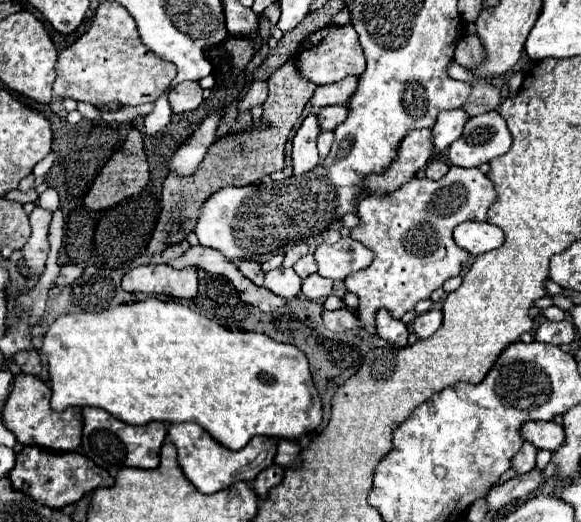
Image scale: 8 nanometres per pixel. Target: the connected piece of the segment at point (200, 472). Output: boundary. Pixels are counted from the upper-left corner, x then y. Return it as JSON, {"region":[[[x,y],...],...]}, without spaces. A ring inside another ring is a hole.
{"region":[[[173,423],[169,427],[169,439],[177,447],[179,463],[181,463],[183,473],[201,493],[217,493],[221,489],[227,489],[235,481],[255,479],[265,467],[273,465],[273,457],[275,457],[275,451],[277,451],[277,441],[269,439],[269,437],[255,437],[243,449],[231,451],[227,447],[221,447],[221,443],[217,443],[213,437],[209,437],[209,433],[203,427],[199,427],[197,423]],[[265,449],[267,449],[265,461],[259,463],[257,467],[251,467],[253,459]]]}

